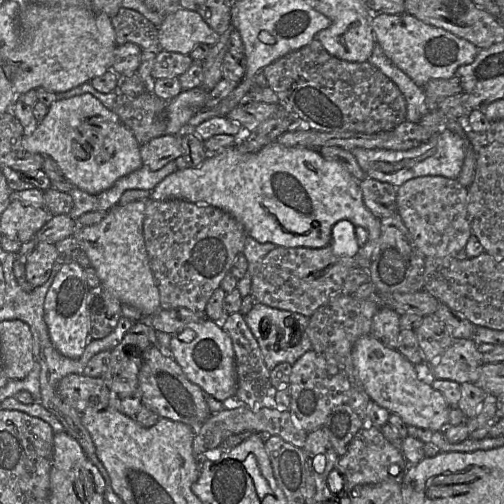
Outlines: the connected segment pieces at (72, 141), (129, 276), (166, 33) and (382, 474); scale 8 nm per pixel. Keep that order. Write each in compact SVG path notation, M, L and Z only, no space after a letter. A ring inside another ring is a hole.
M88 93L55 100L44 119L23 135L21 143L28 152L51 157L67 180L93 195L111 188L121 177L143 167L141 145L133 133L116 113Z
M136 200L115 206L98 224L77 227L75 236L96 270L101 284L107 287L122 304L140 311L143 317L161 310L160 293L150 267L144 241L143 224L146 200Z
M178 9L164 16L162 23L158 26L158 40L162 50L178 52L188 55L195 46L204 43L209 46L219 40L220 34L215 32L199 15L197 11Z
M366 423L350 442L347 453L337 461L335 469L344 478L344 488L341 494L335 496L340 498L342 495L347 495L357 485L378 484L384 481L402 483L407 464L409 463L401 449L386 440L380 428Z

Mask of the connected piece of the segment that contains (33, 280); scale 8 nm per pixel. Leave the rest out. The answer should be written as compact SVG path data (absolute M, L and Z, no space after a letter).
M45 241L36 245L25 264L26 279L34 288L48 280L56 258L55 243Z

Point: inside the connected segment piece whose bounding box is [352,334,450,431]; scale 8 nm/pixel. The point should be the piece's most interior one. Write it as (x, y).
(391, 381)

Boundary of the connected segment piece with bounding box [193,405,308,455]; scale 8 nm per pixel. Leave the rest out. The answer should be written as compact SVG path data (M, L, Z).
M242 405L238 408L223 409L211 414L201 426L199 426L194 436L193 453L197 455L218 448L227 437L240 432L254 432L261 435L279 436L298 448L304 447L308 436L308 433L297 422L290 409L280 411L278 409L262 408L254 412L249 407Z

